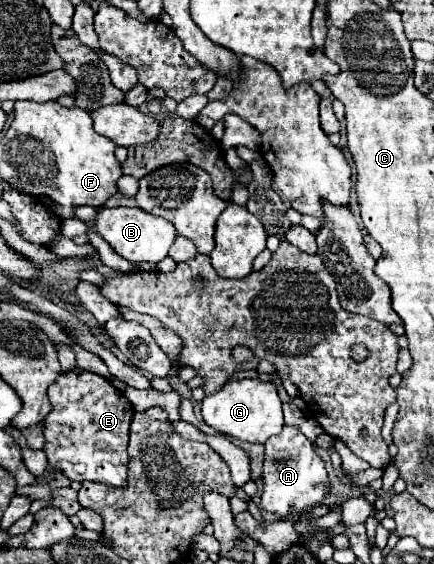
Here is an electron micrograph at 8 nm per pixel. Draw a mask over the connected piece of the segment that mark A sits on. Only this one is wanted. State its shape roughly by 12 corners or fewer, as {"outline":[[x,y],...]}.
{"outline":[[295,426],[265,442],[261,506],[323,504],[327,472]]}

